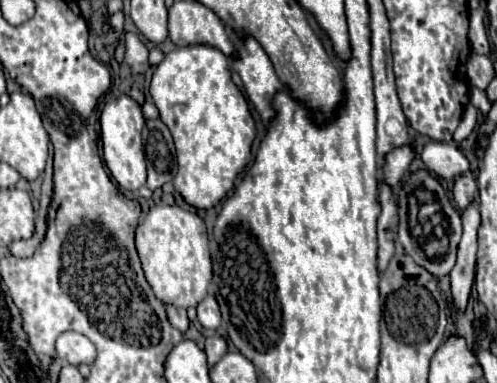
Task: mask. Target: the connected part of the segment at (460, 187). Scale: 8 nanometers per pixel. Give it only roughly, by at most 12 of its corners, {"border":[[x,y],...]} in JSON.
{"border":[[471,173],[455,179],[453,201],[465,209],[477,191]]}

